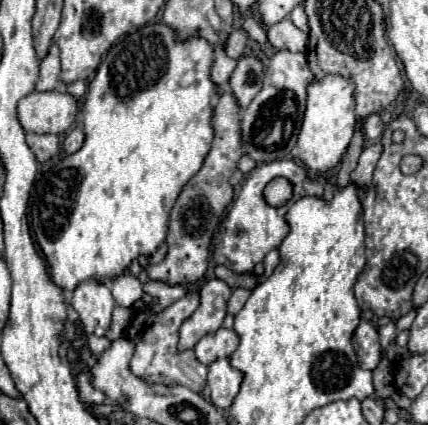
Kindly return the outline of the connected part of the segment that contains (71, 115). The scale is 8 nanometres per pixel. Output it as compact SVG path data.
M33 92L19 100L17 114L25 132L65 134L77 118L77 100L63 92Z

